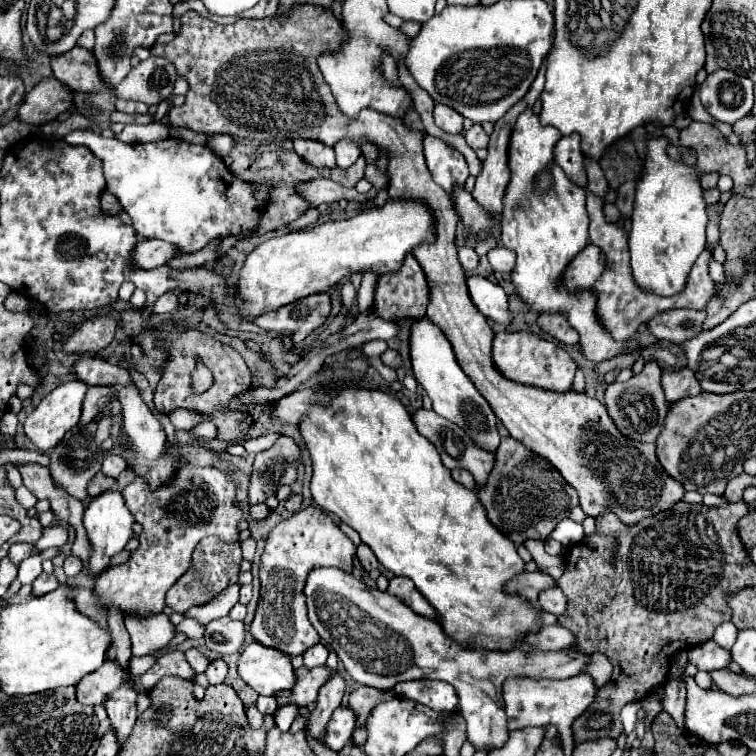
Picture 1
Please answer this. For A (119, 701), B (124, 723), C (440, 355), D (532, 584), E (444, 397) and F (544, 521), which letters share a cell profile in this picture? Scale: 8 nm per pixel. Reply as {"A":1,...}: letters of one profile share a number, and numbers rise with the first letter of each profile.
{"A":1,"B":1,"C":2,"D":3,"E":2,"F":4}

